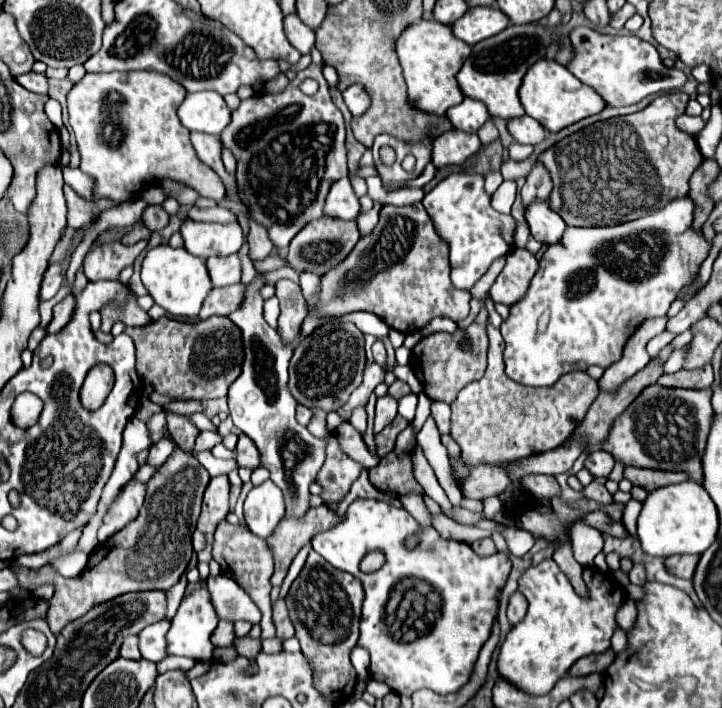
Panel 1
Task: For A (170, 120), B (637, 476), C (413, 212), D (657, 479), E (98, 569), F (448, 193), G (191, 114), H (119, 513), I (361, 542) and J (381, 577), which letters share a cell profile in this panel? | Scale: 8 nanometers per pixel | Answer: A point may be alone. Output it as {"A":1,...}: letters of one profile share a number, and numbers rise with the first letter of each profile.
{"A":1,"B":2,"C":3,"D":2,"E":4,"F":5,"G":6,"H":7,"I":8,"J":8}

